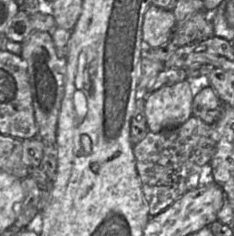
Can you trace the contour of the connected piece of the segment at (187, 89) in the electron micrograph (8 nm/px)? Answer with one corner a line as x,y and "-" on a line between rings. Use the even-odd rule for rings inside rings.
184,80
145,95
148,130
154,133
183,124
192,116
193,85

